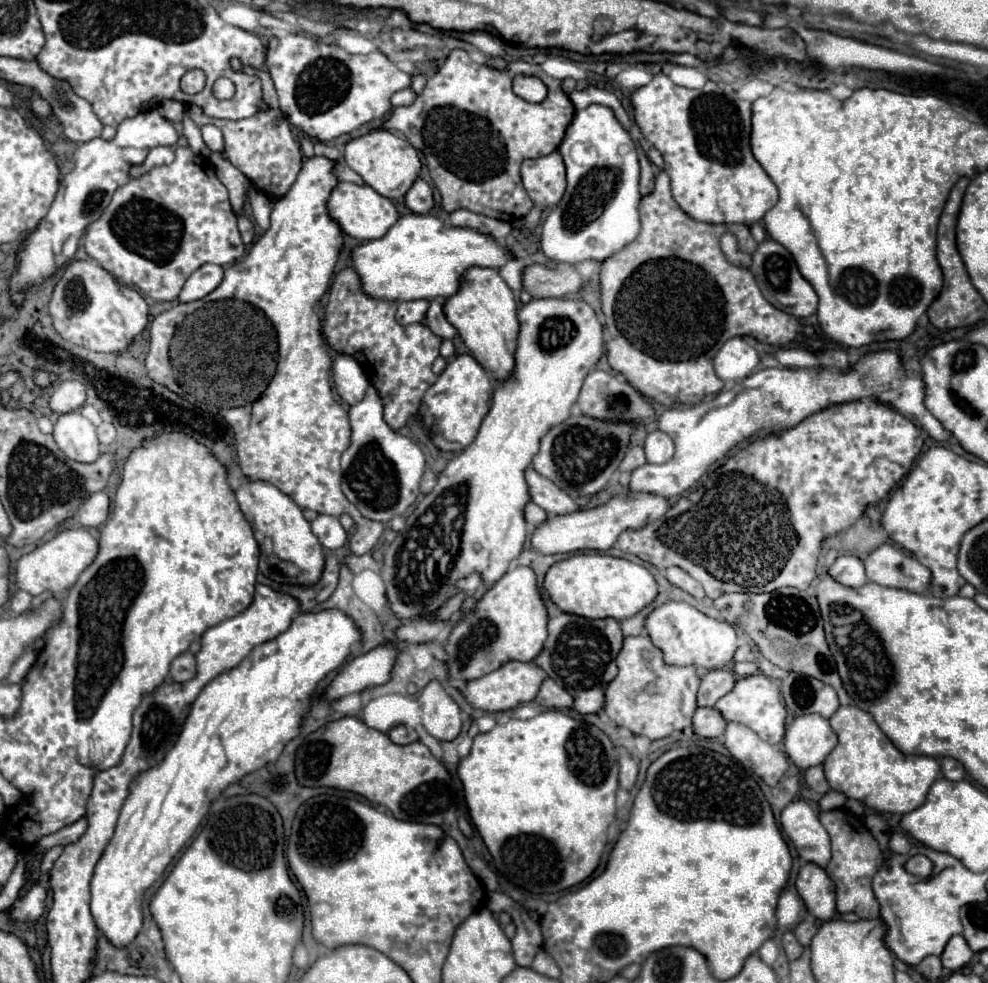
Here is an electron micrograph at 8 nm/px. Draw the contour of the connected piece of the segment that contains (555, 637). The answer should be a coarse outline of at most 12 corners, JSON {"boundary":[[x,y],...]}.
{"boundary":[[616,618],[548,620],[534,658],[596,714],[616,676],[624,634]]}

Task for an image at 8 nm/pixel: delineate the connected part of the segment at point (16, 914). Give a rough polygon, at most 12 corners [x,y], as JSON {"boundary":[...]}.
{"boundary":[[34,884],[10,910],[14,920],[38,920],[46,890]]}

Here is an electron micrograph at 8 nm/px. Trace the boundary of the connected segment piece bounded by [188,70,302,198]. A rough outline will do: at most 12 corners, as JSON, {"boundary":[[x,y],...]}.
{"boundary":[[270,74],[268,112],[236,122],[188,114],[218,126],[224,152],[254,186],[282,198],[302,168],[300,146],[278,110]]}

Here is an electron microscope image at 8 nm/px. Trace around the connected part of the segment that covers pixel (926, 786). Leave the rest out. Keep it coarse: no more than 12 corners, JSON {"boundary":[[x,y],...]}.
{"boundary":[[840,706],[824,760],[832,790],[876,812],[912,812],[940,774],[870,712]]}

